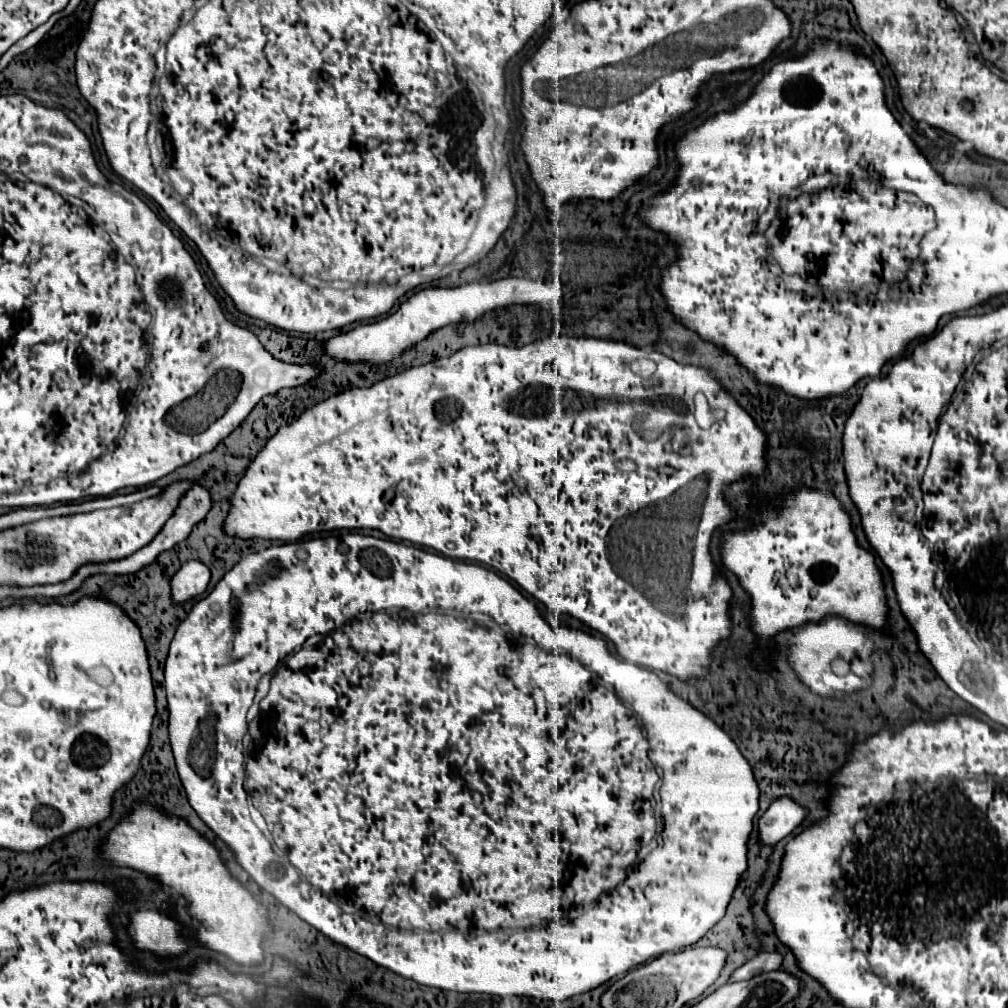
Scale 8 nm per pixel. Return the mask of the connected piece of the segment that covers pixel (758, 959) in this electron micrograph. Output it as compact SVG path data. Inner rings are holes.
M761 952L757 954L753 960L745 962L741 968L737 968L737 972L733 972L733 976L729 978L729 982L737 982L737 980L751 980L753 976L777 970L781 966L781 954L777 952Z

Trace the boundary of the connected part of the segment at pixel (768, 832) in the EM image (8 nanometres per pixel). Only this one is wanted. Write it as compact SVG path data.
M791 798L775 800L769 810L759 818L759 842L773 846L789 836L805 818L805 810Z

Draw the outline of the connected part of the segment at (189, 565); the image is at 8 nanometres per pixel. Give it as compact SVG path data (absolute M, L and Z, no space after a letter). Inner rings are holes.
M197 560L185 562L175 576L171 578L171 600L173 604L181 606L189 600L193 600L195 596L203 594L207 590L209 584L209 568Z

